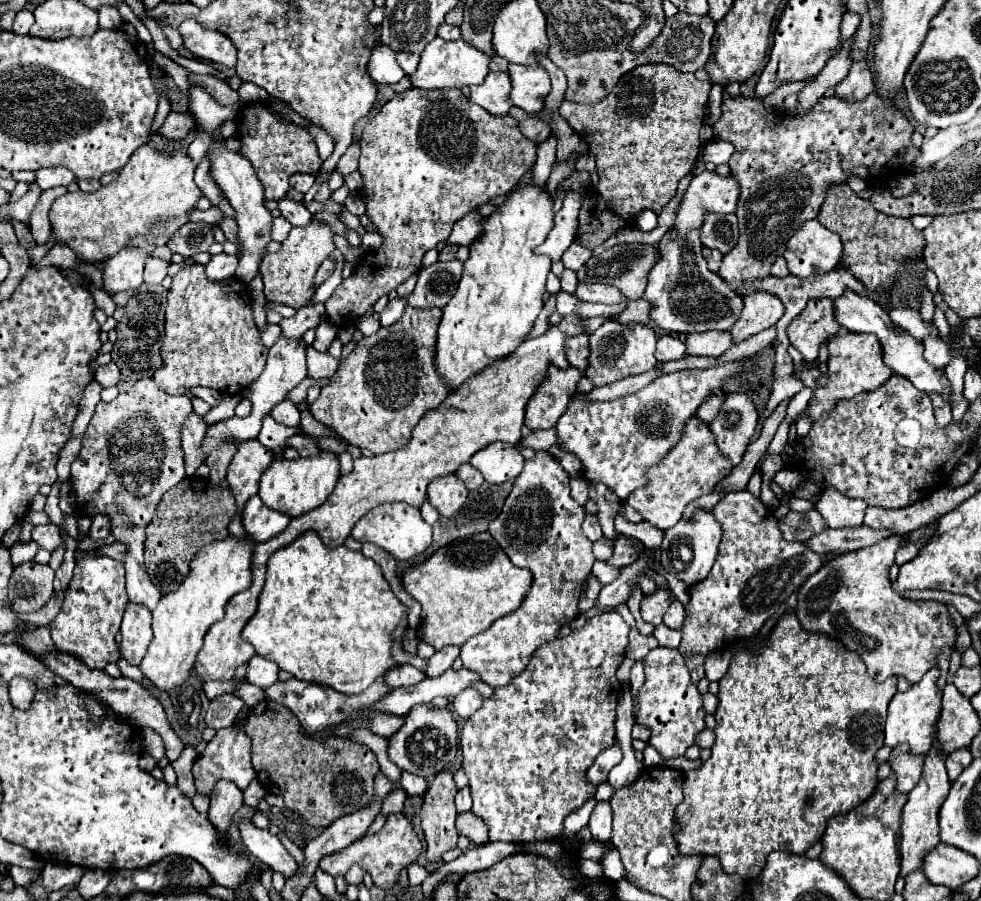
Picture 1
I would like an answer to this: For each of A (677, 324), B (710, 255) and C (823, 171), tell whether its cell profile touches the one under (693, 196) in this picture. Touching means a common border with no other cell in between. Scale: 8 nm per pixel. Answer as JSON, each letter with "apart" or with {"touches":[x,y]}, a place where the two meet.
{"A":{"touches":[686,232]},"B":"apart","C":{"touches":[739,191]}}

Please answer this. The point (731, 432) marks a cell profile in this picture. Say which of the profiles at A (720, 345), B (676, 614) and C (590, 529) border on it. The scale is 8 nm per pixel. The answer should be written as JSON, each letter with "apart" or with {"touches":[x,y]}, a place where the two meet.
{"A":"apart","B":"apart","C":"apart"}

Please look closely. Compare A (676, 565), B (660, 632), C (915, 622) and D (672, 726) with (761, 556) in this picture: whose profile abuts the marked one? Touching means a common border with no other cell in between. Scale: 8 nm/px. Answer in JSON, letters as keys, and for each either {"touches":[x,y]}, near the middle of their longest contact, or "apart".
{"A":{"touches":[717,547]},"B":{"touches":[680,639]},"C":{"touches":[809,575]},"D":{"touches":[680,654]}}

